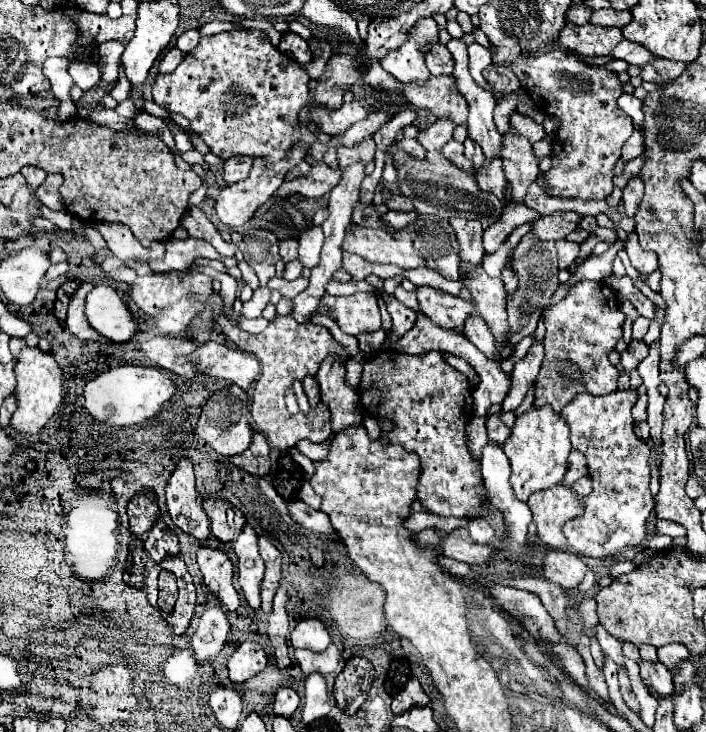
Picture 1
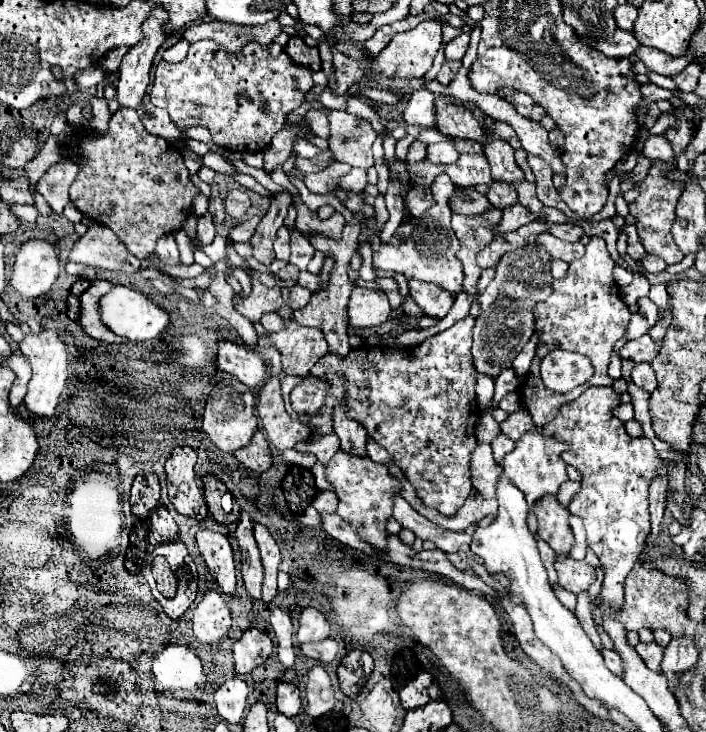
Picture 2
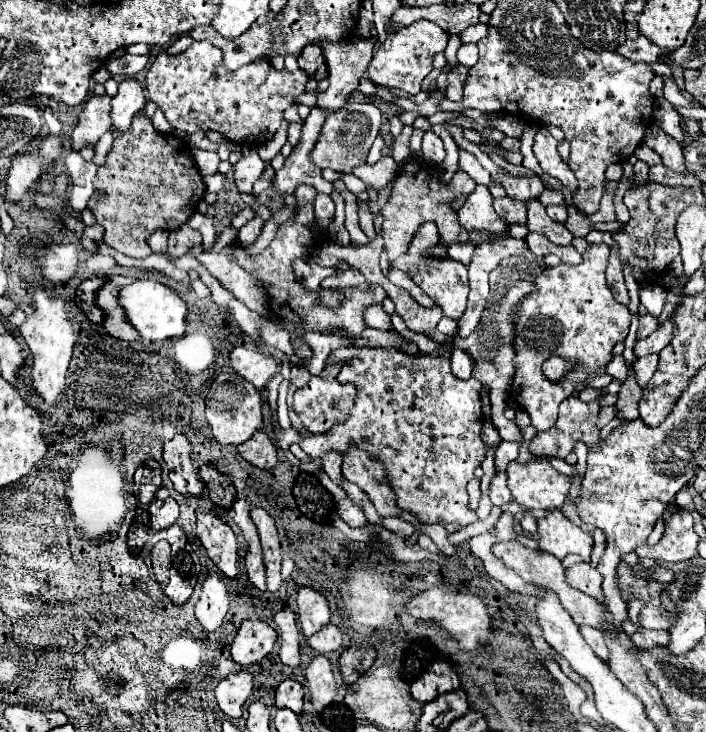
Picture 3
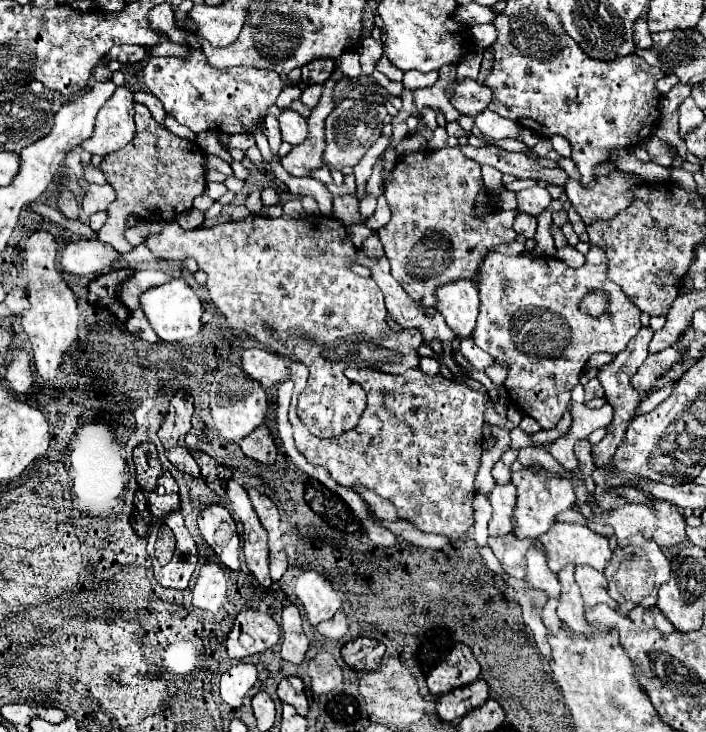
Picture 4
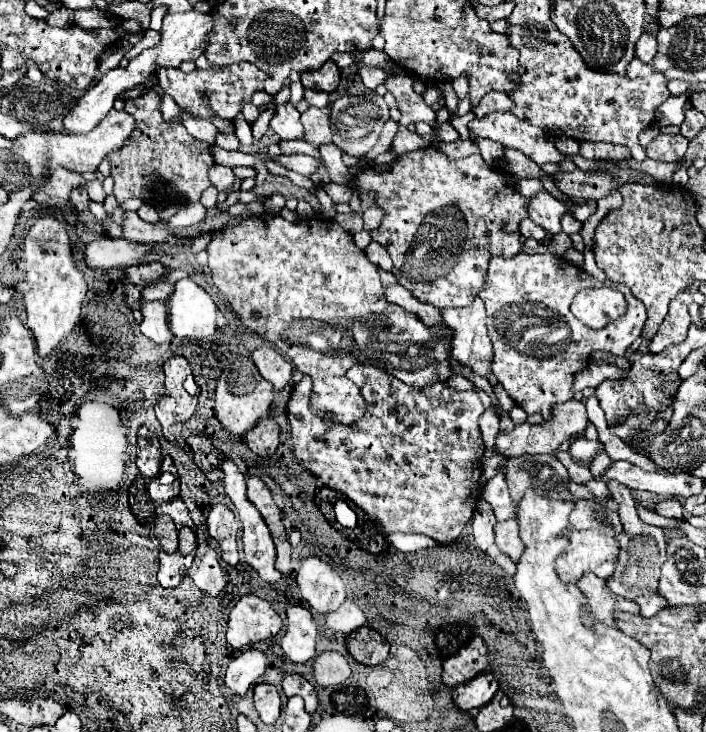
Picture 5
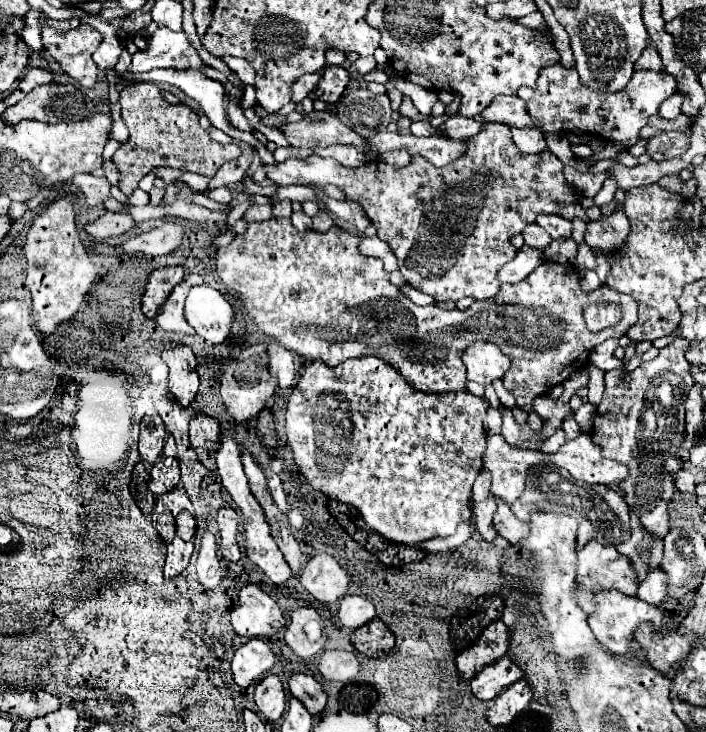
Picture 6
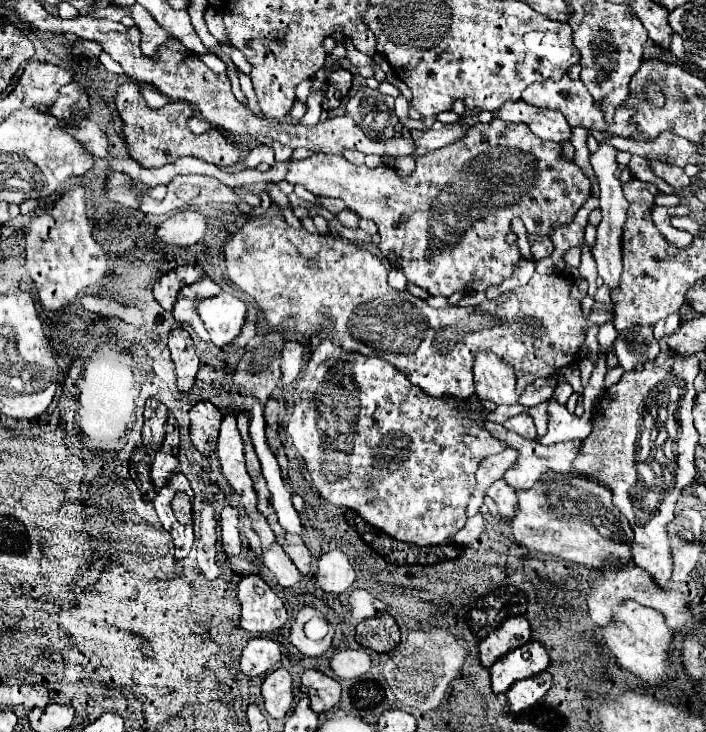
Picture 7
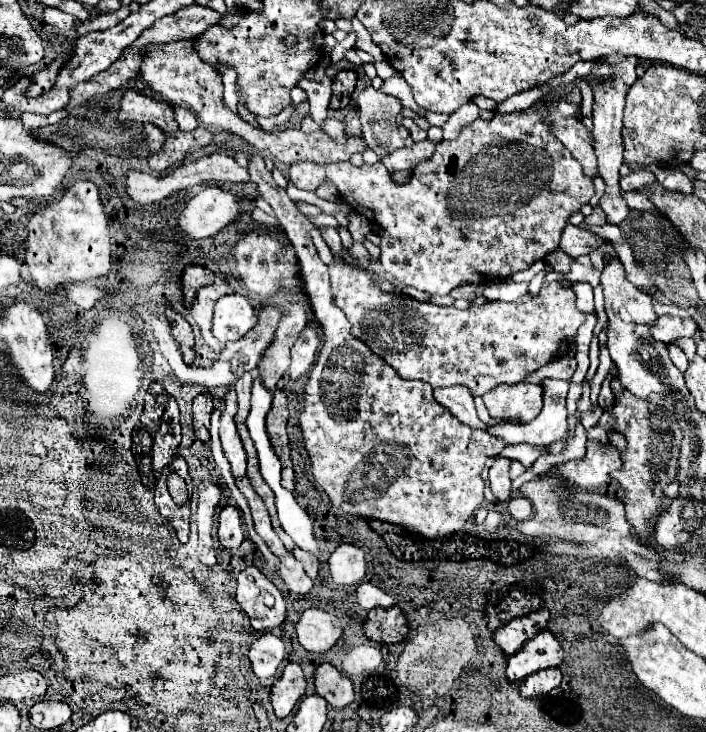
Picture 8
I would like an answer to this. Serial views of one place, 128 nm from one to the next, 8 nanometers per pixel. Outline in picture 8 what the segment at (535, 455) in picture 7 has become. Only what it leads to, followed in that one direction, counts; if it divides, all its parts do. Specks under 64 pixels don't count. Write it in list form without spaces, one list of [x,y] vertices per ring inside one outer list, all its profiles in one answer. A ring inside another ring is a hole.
[[[452,386],[452,388],[436,388],[434,390],[434,398],[440,406],[448,408],[448,412],[452,416],[456,416],[462,424],[468,424],[470,428],[476,430],[486,430],[488,424],[480,422],[480,418],[476,416],[474,410],[474,400],[468,392],[468,388],[464,386]]]

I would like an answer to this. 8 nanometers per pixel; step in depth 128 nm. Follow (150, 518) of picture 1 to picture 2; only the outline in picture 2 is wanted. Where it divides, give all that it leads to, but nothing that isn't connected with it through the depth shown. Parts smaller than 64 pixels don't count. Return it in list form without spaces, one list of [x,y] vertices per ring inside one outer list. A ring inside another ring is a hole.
[[[154,474],[148,476],[136,476],[132,484],[132,494],[130,494],[130,504],[132,504],[132,514],[140,520],[146,520],[152,508],[158,506],[160,500],[160,484]]]

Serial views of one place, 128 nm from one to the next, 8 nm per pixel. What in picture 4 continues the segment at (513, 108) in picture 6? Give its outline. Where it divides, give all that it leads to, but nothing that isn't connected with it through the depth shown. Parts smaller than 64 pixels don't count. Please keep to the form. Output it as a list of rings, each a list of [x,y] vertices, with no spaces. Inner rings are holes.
[[[464,78],[454,86],[454,94],[450,98],[450,104],[466,116],[476,116],[478,112],[486,110],[492,102],[492,92],[478,84],[474,78]]]

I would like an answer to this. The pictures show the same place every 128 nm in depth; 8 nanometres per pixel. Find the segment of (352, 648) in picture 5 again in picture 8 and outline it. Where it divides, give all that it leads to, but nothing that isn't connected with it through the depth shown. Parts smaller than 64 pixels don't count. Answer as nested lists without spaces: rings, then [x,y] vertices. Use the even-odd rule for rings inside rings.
[[[398,606],[392,608],[374,608],[368,612],[364,622],[364,634],[368,640],[378,644],[398,644],[408,634],[406,616]]]

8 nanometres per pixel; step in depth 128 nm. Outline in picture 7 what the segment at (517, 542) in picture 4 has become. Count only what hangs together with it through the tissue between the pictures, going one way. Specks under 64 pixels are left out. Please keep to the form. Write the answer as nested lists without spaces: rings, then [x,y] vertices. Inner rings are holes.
[[[498,480],[494,482],[490,488],[488,488],[488,496],[496,502],[498,506],[498,514],[504,518],[504,520],[512,520],[514,514],[516,514],[516,492],[512,488],[508,488],[508,484],[504,484],[504,480]]]

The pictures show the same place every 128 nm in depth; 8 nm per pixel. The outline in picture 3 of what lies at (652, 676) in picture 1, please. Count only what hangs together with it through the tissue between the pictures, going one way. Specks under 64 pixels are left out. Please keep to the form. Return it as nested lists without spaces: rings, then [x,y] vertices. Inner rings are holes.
[[[638,630],[634,636],[632,636],[632,642],[644,650],[644,652],[650,652],[654,648],[664,648],[668,644],[668,632],[666,630]]]

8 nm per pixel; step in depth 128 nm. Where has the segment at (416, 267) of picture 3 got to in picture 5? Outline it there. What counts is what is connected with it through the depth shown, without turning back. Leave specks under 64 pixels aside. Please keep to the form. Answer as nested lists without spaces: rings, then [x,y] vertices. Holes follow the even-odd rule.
[[[474,296],[474,302],[466,308],[444,308],[446,326],[452,328],[452,356],[470,366],[480,376],[488,376],[492,366],[492,342],[486,334],[486,310],[484,302]]]

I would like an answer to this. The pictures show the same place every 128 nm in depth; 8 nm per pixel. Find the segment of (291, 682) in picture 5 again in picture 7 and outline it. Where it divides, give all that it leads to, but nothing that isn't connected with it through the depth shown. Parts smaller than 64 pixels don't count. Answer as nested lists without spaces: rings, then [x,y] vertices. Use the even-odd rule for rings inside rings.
[[[306,670],[300,680],[300,692],[308,696],[310,708],[320,714],[328,712],[340,700],[340,684],[318,670]]]

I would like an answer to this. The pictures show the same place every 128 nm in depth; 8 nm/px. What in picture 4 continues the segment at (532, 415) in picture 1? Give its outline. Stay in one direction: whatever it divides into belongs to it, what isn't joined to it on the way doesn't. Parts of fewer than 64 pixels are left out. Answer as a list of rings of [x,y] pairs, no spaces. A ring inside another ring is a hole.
[[[522,468],[518,472],[512,472],[512,484],[518,490],[516,512],[514,512],[514,516],[516,516],[514,534],[518,538],[538,538],[552,526],[552,522],[556,522],[556,514],[562,510],[568,510],[576,500],[576,492],[570,484],[570,480],[562,478],[560,474],[548,472],[548,470],[532,472],[530,468]]]

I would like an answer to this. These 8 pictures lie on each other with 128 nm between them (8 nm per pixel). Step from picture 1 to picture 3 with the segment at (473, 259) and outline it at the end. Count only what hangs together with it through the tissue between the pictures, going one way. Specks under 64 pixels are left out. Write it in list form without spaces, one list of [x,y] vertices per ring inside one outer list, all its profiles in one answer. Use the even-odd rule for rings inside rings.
[[[478,186],[466,200],[466,204],[458,210],[458,222],[464,230],[474,232],[490,232],[490,234],[500,234],[508,230],[508,224],[504,218],[494,212],[492,208],[492,194],[486,186]],[[458,242],[458,244],[452,244],[452,246],[448,246],[448,254],[450,254],[450,258],[454,258],[456,262],[462,262],[464,266],[470,262],[470,258],[472,258],[472,252],[474,252],[474,244],[472,242]]]

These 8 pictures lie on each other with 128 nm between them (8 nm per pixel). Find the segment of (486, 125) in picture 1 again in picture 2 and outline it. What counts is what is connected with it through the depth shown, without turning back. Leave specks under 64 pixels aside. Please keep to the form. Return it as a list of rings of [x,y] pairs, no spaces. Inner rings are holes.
[[[484,118],[482,150],[484,150],[484,156],[490,162],[492,178],[500,180],[500,182],[508,182],[508,184],[512,184],[514,180],[524,180],[524,172],[514,162],[512,146],[506,140],[494,138],[492,136],[492,130],[494,130],[492,126],[494,126],[494,120],[492,118]]]

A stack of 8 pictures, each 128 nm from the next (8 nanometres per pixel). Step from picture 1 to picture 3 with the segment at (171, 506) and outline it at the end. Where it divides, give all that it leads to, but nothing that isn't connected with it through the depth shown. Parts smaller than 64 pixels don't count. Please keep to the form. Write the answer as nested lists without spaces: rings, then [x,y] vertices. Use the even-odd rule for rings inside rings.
[[[176,434],[174,440],[164,444],[164,462],[170,470],[172,488],[182,494],[202,496],[204,482],[198,476],[198,470],[192,464],[192,448],[186,436]]]

